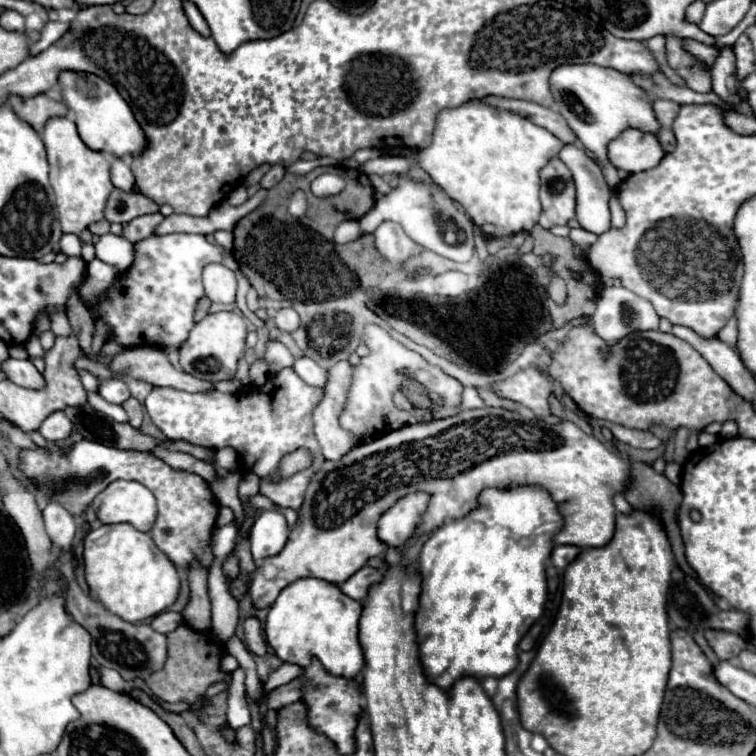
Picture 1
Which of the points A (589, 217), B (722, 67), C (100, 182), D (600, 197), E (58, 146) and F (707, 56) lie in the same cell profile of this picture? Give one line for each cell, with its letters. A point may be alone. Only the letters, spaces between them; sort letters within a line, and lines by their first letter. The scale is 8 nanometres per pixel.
A D
B
C E
F

